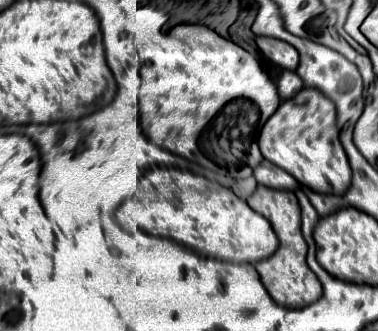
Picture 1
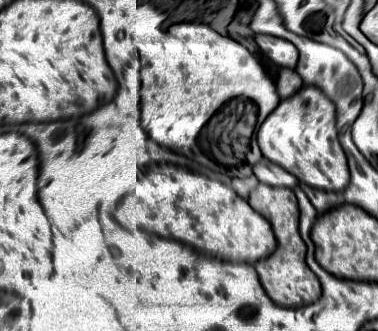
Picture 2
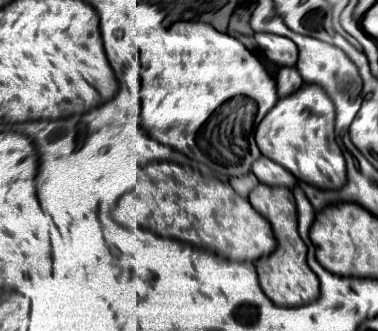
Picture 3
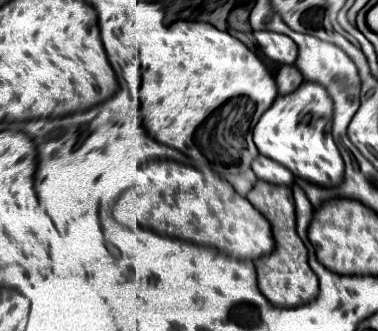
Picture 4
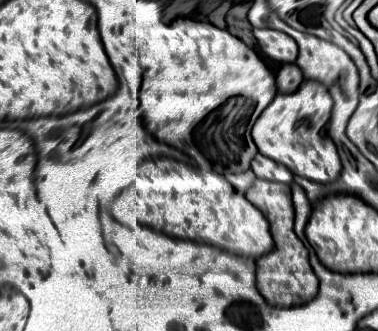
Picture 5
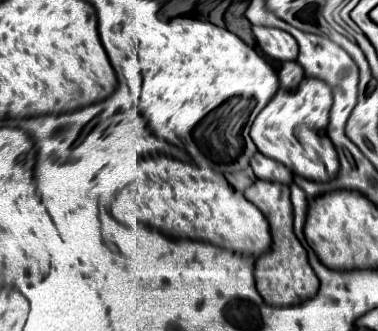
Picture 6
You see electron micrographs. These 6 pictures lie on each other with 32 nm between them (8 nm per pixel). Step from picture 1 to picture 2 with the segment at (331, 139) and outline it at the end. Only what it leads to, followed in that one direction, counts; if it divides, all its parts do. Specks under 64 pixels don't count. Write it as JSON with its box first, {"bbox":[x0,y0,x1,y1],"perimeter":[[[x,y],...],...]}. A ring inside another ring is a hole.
{"bbox":[256,86,350,192],"perimeter":[[[304,86],[296,96],[282,100],[258,128],[256,140],[264,158],[282,166],[300,182],[316,190],[342,192],[350,182],[346,154],[338,142],[334,104],[324,92],[320,92],[320,88]]]}

